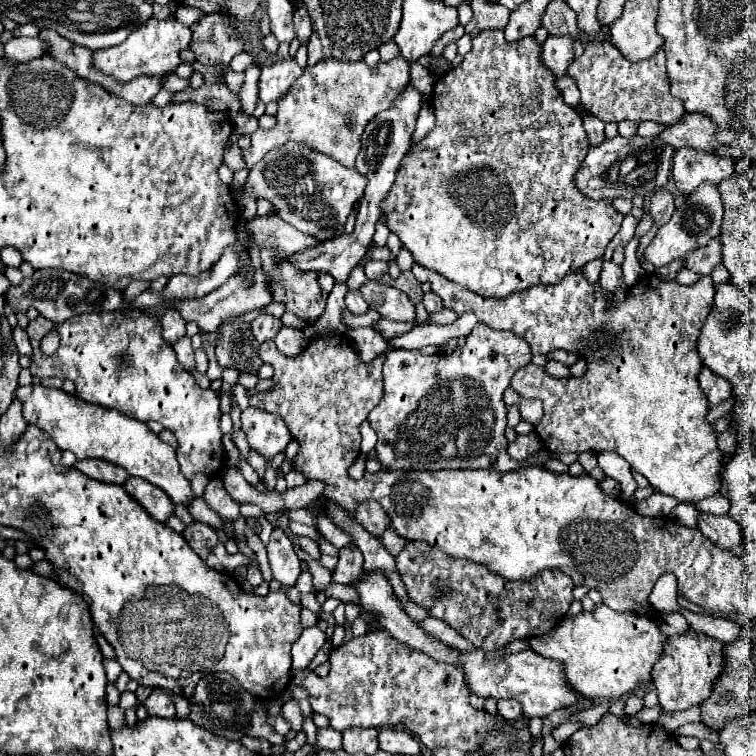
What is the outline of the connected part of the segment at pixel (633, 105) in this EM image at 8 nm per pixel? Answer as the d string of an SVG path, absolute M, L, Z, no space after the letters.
M610 40L600 44L586 46L580 58L574 58L568 66L568 76L576 80L580 90L580 106L590 114L598 116L602 122L658 122L658 124L676 124L684 116L682 100L670 94L670 82L666 76L666 56L664 50L658 50L654 56L642 62L626 60Z

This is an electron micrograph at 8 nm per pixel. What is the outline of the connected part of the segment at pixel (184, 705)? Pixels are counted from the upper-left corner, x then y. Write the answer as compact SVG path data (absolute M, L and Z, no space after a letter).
M162 690L162 692L166 692L166 694L170 694L170 696L172 696L174 704L176 704L178 718L188 718L188 716L190 716L190 706L188 706L188 700L186 700L186 698L180 698L180 696L176 696L176 694L168 692L168 690Z

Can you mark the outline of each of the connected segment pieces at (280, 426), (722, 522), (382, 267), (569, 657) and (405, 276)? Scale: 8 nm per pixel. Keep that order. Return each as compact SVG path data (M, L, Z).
M258 408L242 412L242 432L248 438L250 448L266 460L274 458L278 452L284 452L286 444L292 442L284 420L274 414L260 412Z
M708 512L698 514L696 528L708 536L714 544L720 544L732 552L738 552L742 548L742 532L736 520L732 520L728 514L714 516Z
M378 260L369 261L369 279L379 280L382 275L388 273L388 263Z
M598 604L592 612L566 616L552 632L532 636L528 644L540 656L564 664L564 680L576 694L592 700L620 700L650 684L650 672L664 650L664 638L650 618L614 612L606 604Z
M408 270L408 272L402 272L400 276L398 276L398 280L388 280L388 276L384 276L380 282L388 282L388 284L394 284L398 290L402 290L404 294L408 294L408 298L414 302L414 304L418 304L418 302L422 302L422 296L424 296L424 292L422 292L422 288L420 288L420 282L412 276L412 272Z

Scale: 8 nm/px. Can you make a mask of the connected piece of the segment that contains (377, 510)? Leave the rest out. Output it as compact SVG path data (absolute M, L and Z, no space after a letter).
M376 502L360 504L360 508L356 508L356 522L376 538L380 538L384 530L390 528L388 514Z

